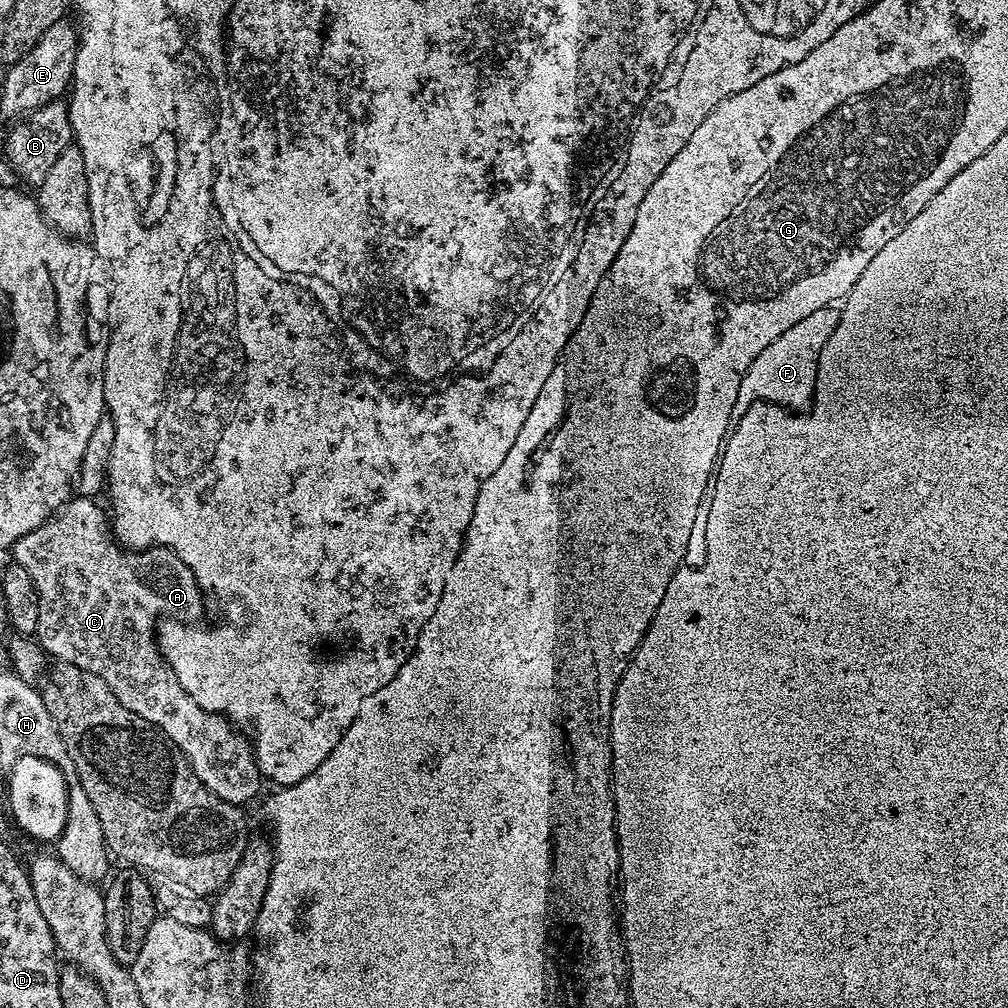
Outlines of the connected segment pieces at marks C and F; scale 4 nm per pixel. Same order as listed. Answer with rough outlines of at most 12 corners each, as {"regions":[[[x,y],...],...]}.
{"regions":[[[82,495],[18,538],[49,657],[98,674],[200,782],[247,805],[252,741],[152,648],[132,556]],[[840,308],[814,310],[750,362],[733,421],[754,402],[814,411],[818,358]]]}

